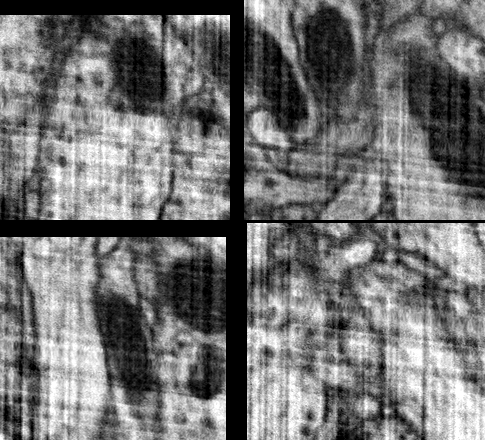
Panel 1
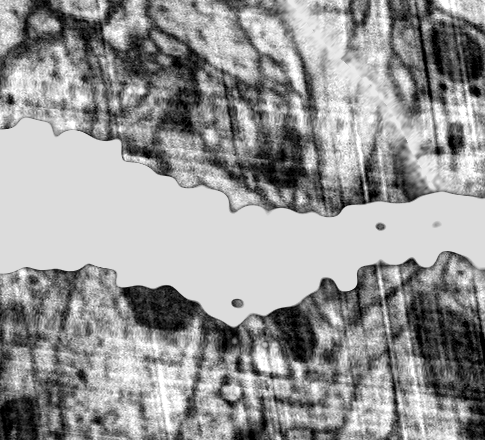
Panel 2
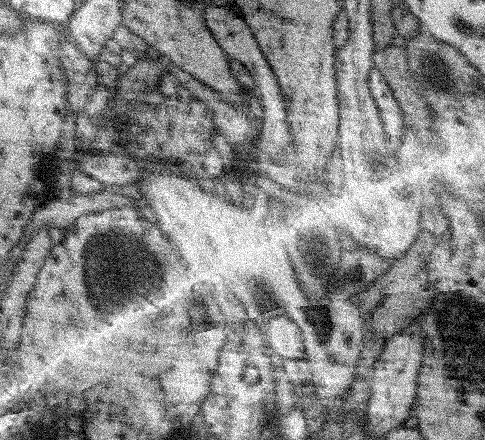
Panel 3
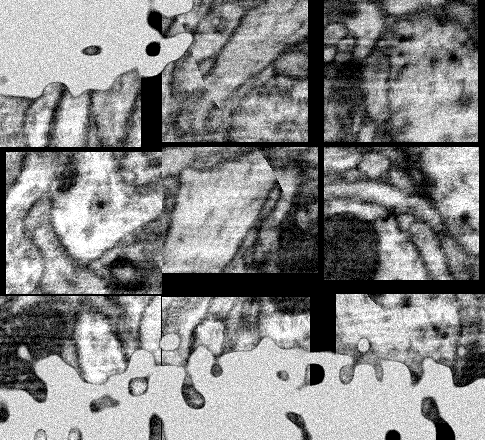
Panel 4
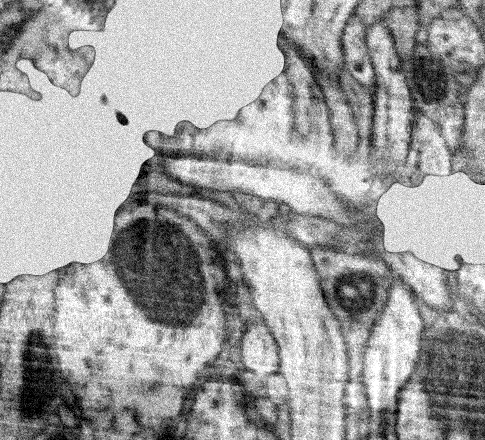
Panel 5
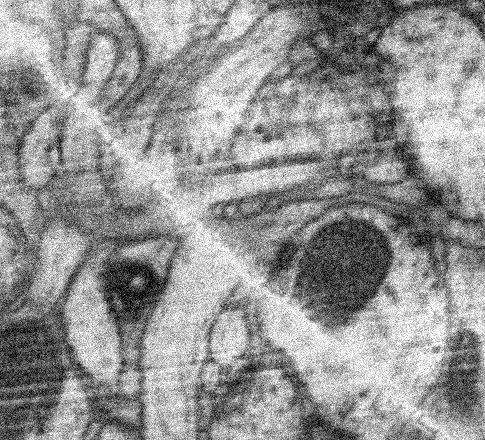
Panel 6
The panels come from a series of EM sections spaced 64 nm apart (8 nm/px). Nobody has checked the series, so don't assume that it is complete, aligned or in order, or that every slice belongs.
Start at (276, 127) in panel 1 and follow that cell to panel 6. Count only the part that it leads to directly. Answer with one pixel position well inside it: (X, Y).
(229, 336)

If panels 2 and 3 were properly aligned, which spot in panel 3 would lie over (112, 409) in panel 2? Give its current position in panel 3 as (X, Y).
(132, 392)

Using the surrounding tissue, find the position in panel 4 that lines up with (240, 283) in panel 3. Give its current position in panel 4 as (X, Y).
(220, 255)

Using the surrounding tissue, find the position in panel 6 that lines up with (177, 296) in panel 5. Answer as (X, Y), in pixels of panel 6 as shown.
(323, 299)

